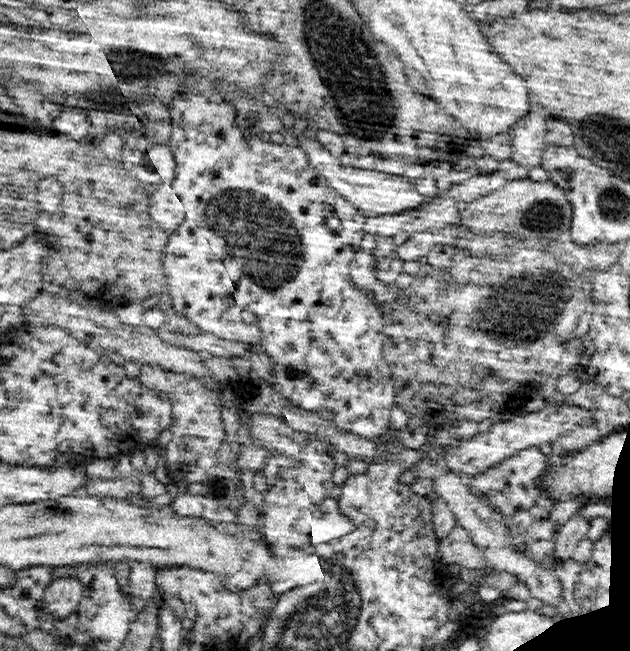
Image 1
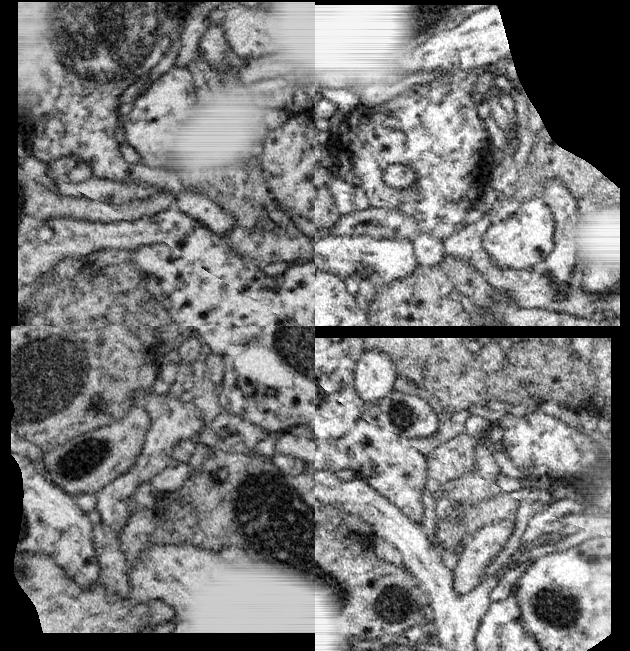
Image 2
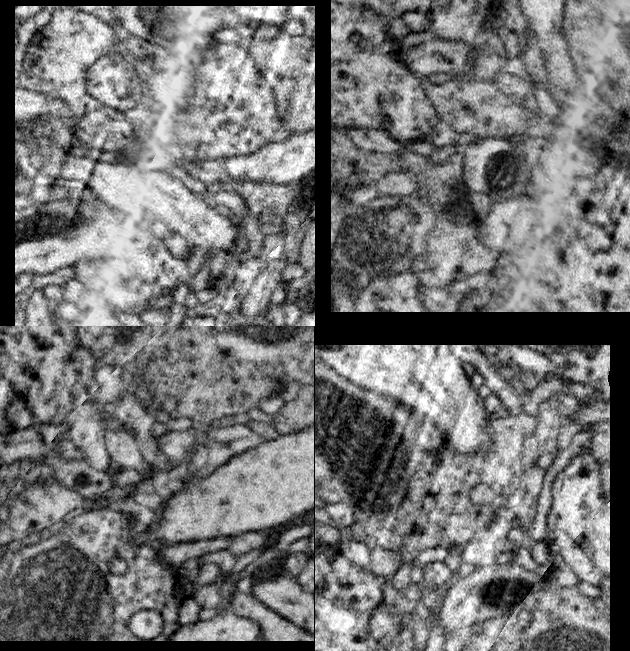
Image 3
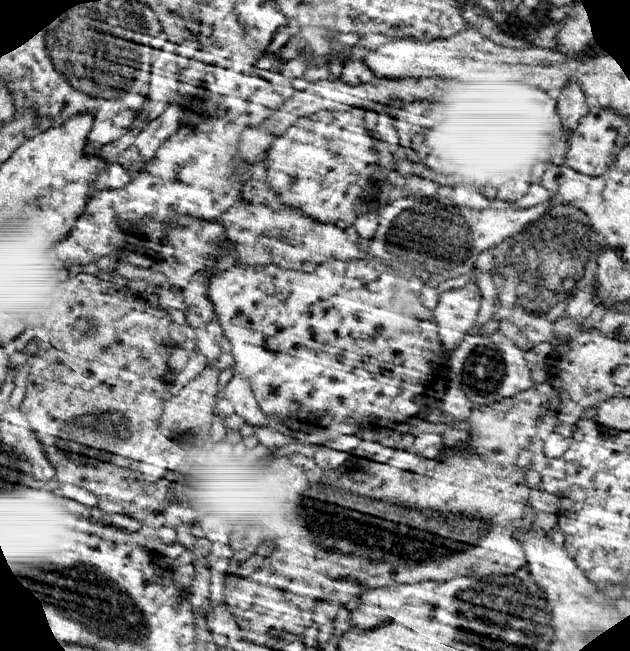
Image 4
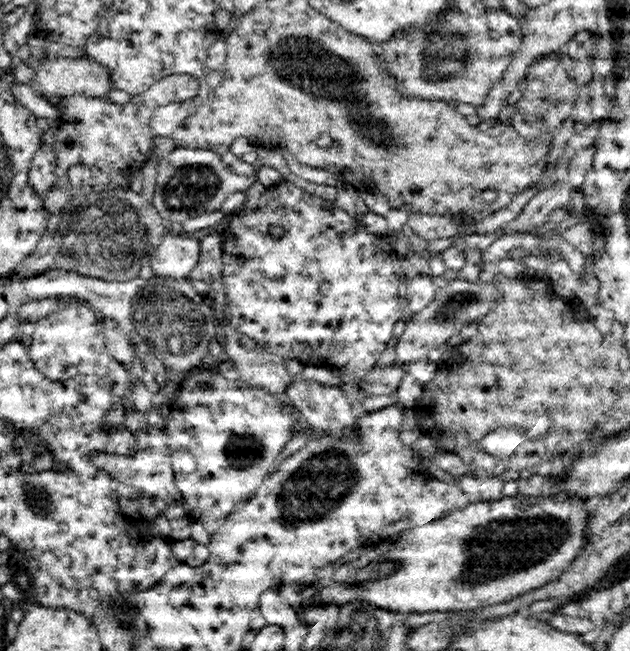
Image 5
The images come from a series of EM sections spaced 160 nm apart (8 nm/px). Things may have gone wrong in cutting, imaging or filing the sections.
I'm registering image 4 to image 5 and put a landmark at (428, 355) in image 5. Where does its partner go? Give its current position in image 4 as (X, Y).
(202, 354)

